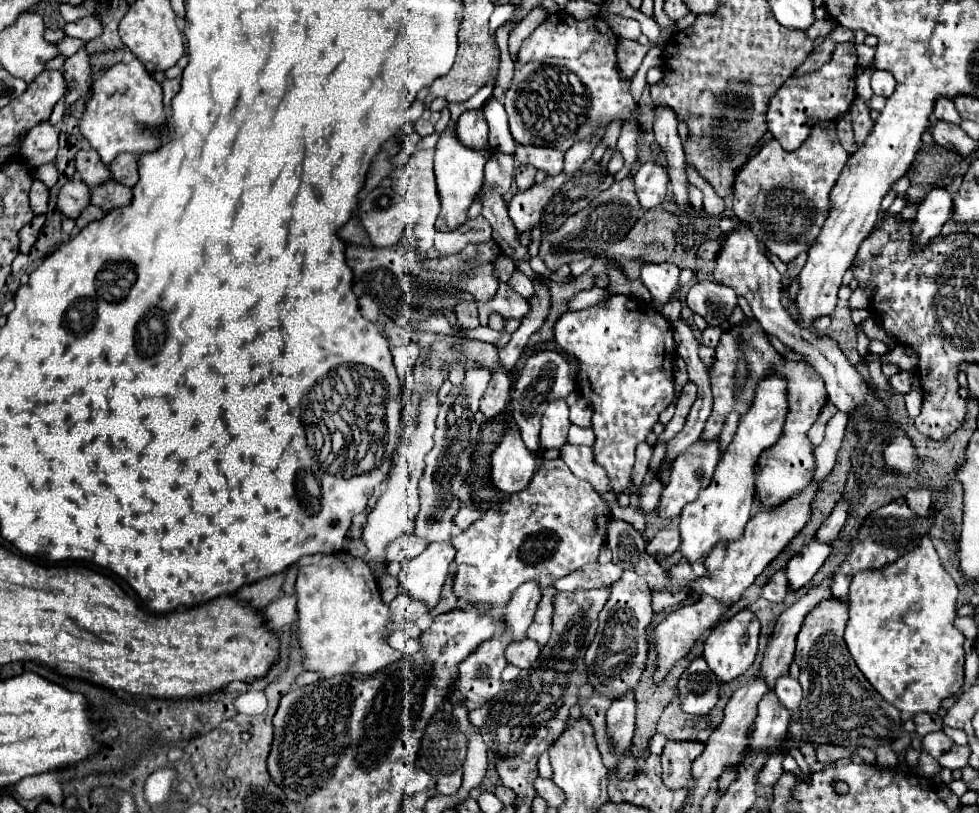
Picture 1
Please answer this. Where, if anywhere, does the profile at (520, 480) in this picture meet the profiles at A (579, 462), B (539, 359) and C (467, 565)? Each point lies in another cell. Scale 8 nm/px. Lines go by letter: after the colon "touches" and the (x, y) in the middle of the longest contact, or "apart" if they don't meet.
A: apart
B: touches (525, 443)
C: touches (523, 489)

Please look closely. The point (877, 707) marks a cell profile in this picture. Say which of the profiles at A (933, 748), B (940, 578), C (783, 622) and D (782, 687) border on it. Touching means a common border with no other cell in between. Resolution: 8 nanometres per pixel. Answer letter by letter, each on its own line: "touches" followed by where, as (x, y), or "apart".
A: apart
B: touches (859, 668)
C: touches (803, 623)
D: touches (802, 698)

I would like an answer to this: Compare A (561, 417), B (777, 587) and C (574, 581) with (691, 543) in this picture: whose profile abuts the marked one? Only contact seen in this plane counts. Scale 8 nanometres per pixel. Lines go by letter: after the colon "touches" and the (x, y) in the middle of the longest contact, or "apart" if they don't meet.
A: apart
B: apart
C: apart

